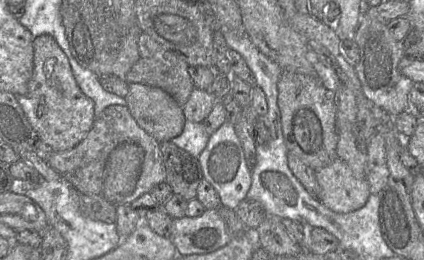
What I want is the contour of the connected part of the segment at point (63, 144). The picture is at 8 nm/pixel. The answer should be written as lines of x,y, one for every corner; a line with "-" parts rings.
42,34
33,38
33,73
26,95
18,95
30,125
50,152
67,151
80,143
93,126
94,102
78,86
69,61
56,40

